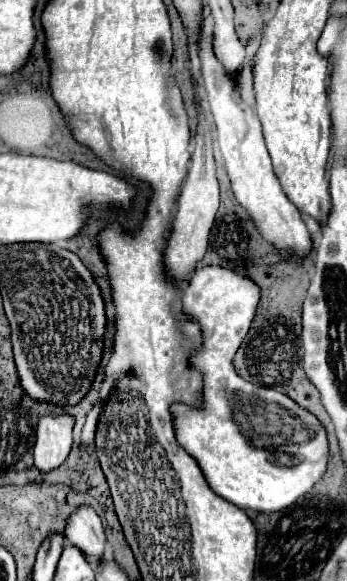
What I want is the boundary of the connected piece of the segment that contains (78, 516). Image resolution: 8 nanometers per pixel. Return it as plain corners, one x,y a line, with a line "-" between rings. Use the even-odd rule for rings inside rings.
79,505
65,523
65,537
71,545
79,547
87,559
97,563
103,559
105,553
105,529
95,513
93,507
89,505

